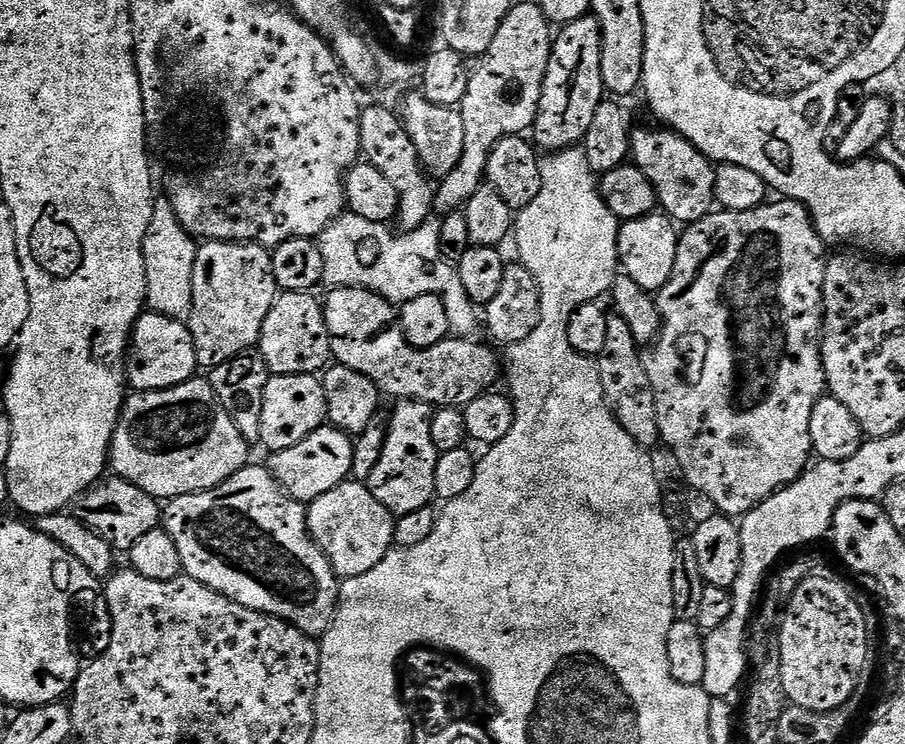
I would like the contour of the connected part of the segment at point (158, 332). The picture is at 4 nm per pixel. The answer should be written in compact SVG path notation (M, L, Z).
M144 311L136 319L136 325L132 328L132 339L128 341L127 383L138 392L161 392L193 379L197 372L194 338L187 323L166 318L157 312Z

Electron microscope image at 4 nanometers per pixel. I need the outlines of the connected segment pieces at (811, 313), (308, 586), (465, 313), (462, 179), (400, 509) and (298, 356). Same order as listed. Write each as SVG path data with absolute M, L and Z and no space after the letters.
M787 198L774 200L745 212L713 210L706 218L687 225L679 233L680 245L678 258L674 258L674 274L670 274L670 282L666 282L666 286L662 286L654 296L654 303L662 321L660 335L654 341L654 347L651 349L653 352L644 356L646 374L654 390L656 425L663 447L666 446L672 451L672 456L676 459L681 474L684 475L683 483L697 497L705 496L716 507L713 509L719 515L729 518L743 518L751 508L761 504L781 488L793 484L809 467L808 456L813 455L810 442L810 414L826 392L820 349L820 337L824 335L826 245L824 239L816 232L816 227L812 225L810 213L803 204Z
M245 466L238 470L229 480L222 482L217 488L211 488L205 492L195 492L185 496L175 496L167 501L162 508L162 526L174 538L174 546L178 546L178 558L182 558L183 575L194 578L202 582L202 586L210 586L218 594L238 602L238 606L246 606L255 612L261 612L267 616L276 616L279 620L284 620L288 624L293 624L298 630L302 630L313 638L323 637L332 625L332 617L336 614L336 606L340 594L341 581L336 572L332 569L332 563L326 558L326 554L313 542L311 534L308 532L308 509L300 501L292 499L276 479L268 473L267 467L252 468Z
M350 211L340 214L339 218L330 223L317 237L319 250L323 258L323 285L327 289L334 288L370 288L380 297L386 298L391 304L401 305L413 298L430 295L438 297L446 306L447 322L457 337L468 338L473 335L476 324L478 328L478 310L463 289L461 276L455 267L441 254L441 219L431 215L422 226L407 229L394 234L388 224L376 223L368 218L361 218Z
M513 3L502 26L498 26L498 34L494 34L494 42L490 42L490 50L479 57L477 64L480 65L471 69L466 94L458 105L464 135L462 158L458 158L458 166L435 185L432 206L437 213L461 211L485 183L490 150L494 150L502 138L519 136L533 127L553 39L553 29L539 3Z
M402 400L395 405L392 417L388 420L388 433L384 436L384 445L380 448L380 457L372 468L372 473L366 477L368 488L390 510L393 517L414 514L414 510L422 510L433 503L436 491L434 490L434 466L438 455L434 442L430 438L430 422L432 421L433 407L423 404L421 400Z
M280 292L274 306L270 306L270 314L266 314L266 322L262 322L258 354L266 362L272 376L311 376L323 373L324 369L329 367L332 355L330 334L326 330L321 301L314 297L312 292Z

